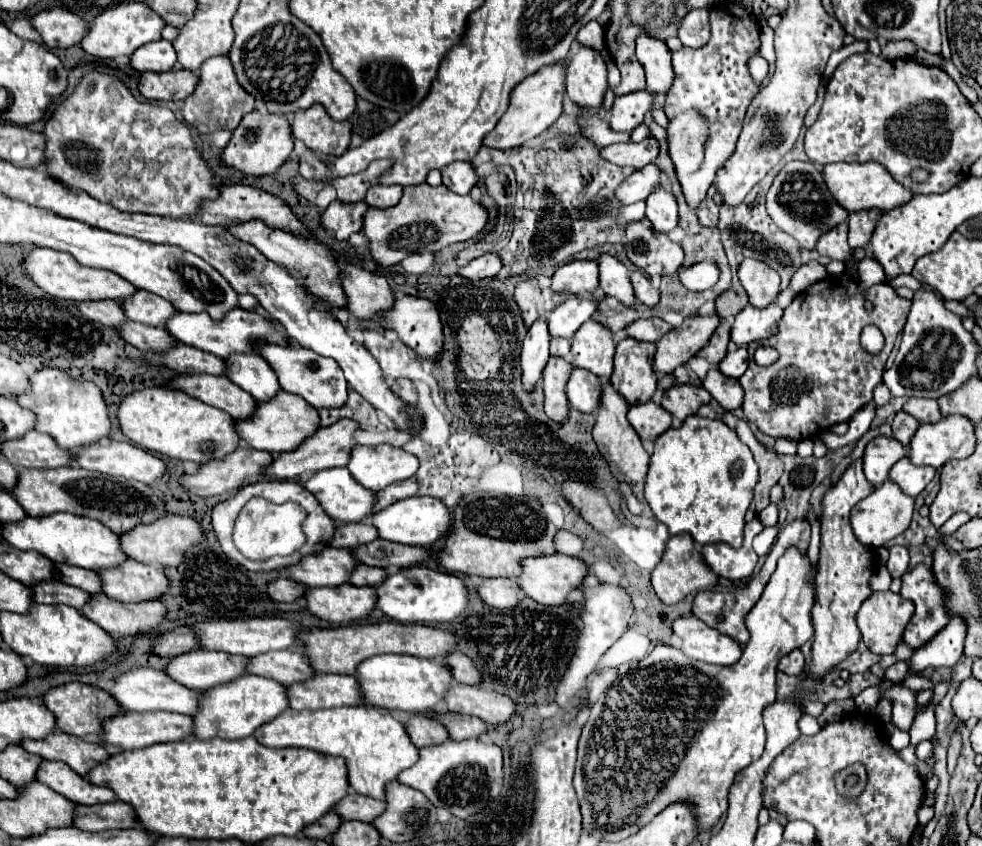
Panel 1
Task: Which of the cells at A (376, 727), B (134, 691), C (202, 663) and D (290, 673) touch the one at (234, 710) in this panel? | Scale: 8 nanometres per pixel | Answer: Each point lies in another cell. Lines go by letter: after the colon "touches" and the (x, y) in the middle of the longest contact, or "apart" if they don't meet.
A: touches (269, 720)
B: touches (197, 704)
C: touches (223, 683)
D: touches (267, 677)

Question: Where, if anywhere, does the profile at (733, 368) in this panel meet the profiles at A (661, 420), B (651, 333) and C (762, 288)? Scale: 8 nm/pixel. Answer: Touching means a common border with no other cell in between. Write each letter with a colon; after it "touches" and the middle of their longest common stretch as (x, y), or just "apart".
A: apart
B: apart
C: apart

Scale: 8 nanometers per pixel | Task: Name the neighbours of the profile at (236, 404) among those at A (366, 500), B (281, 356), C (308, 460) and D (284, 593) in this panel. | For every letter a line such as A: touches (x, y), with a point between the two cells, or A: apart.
A: apart
B: apart
C: apart
D: apart

